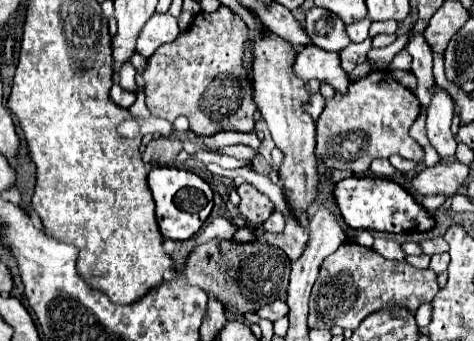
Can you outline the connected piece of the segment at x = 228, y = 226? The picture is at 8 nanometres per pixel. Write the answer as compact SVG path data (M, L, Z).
M218 217L214 219L212 223L208 223L198 235L196 235L196 243L206 243L206 241L212 241L212 239L220 239L220 241L226 241L226 239L232 239L232 235L236 233L236 227L232 221L224 219L224 217Z

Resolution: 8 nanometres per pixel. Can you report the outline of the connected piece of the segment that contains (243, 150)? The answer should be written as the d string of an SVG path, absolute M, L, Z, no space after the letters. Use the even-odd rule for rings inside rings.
M231 145L215 151L235 157L237 159L252 160L257 155L257 151L245 145Z

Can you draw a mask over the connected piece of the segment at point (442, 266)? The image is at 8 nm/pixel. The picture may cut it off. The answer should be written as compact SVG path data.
M438 253L438 255L432 255L432 261L430 261L430 269L434 273L442 273L446 271L450 265L450 255L448 253Z

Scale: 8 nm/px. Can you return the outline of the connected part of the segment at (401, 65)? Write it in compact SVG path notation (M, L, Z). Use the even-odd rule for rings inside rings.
M402 49L402 51L390 61L388 69L410 69L410 63L412 63L412 55L410 55L406 49Z

